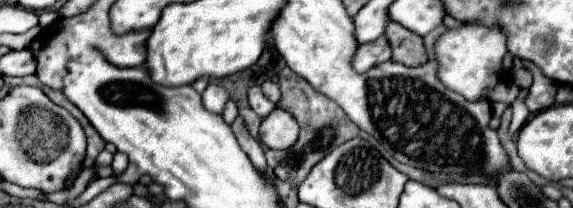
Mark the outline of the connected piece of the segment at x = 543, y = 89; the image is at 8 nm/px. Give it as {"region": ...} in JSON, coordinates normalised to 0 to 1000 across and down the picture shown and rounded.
{"region":[[[913,288],[913,327],[920,327],[930,356],[930,404],[923,423],[923,452],[916,471],[916,500],[923,538],[941,538],[969,490],[969,442],[972,442],[972,394],[958,385],[937,317],[930,317],[923,288]]]}

